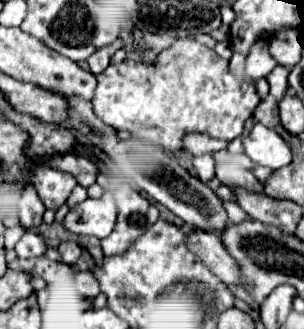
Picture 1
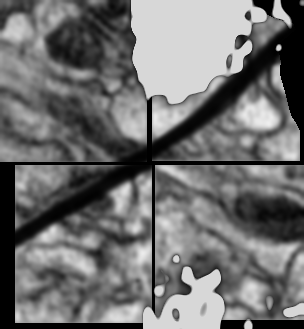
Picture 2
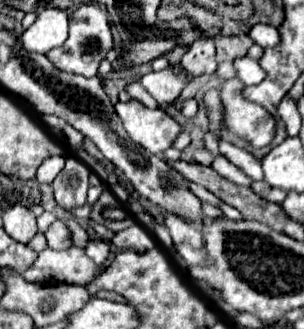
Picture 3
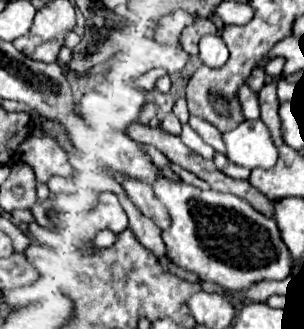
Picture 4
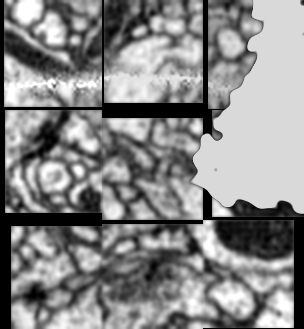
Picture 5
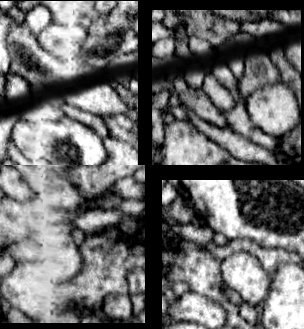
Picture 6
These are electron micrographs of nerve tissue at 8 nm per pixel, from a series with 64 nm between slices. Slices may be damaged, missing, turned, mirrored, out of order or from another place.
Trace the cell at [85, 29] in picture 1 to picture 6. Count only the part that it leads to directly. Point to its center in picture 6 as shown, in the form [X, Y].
[56, 40]

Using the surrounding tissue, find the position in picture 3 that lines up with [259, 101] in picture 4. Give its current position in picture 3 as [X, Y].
[296, 121]

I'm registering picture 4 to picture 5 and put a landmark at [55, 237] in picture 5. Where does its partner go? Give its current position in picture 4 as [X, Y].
[7, 237]

